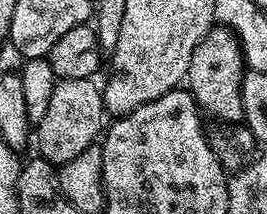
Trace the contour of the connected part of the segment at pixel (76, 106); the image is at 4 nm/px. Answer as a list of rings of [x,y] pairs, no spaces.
[[[57,79],[54,94],[50,94],[50,106],[46,106],[46,114],[42,114],[34,132],[39,155],[49,164],[59,166],[70,162],[70,158],[78,158],[82,150],[93,147],[101,139],[106,128],[106,113],[104,94],[101,85],[96,83],[95,79]]]

